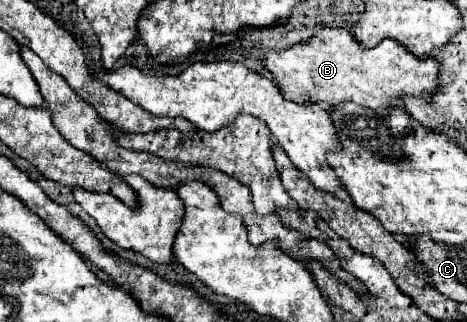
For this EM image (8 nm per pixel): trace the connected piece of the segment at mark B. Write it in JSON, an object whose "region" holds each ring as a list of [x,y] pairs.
{"region":[[[323,28],[307,42],[295,44],[283,52],[269,52],[263,62],[287,100],[297,104],[321,104],[323,108],[351,100],[377,114],[387,114],[389,106],[403,94],[429,98],[439,80],[439,62],[433,58],[415,58],[399,46],[399,42],[389,38],[365,50],[345,28]]]}

